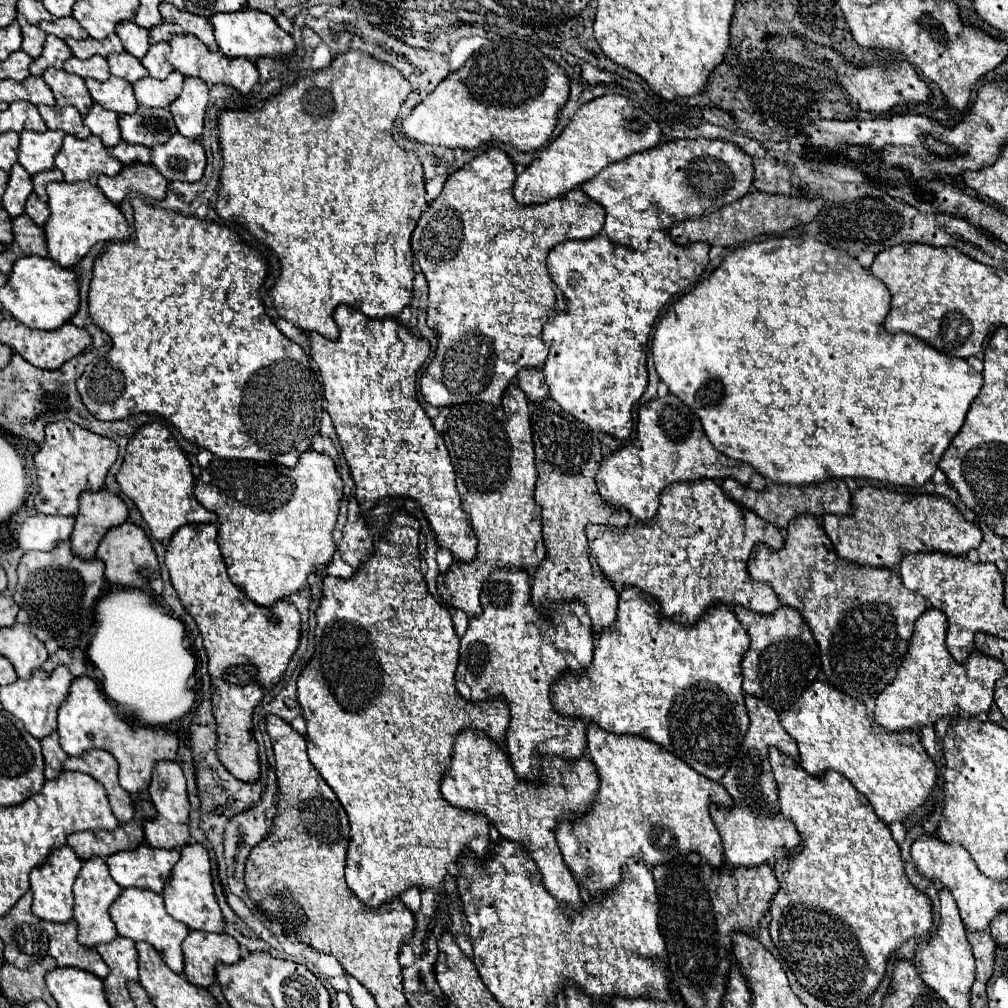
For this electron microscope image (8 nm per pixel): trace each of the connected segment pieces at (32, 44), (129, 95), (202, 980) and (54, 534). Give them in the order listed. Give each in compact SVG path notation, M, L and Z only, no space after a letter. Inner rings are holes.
M17 16L17 22L21 24L21 32L23 32L23 50L29 56L37 58L41 54L41 50L43 50L43 42L45 42L47 34L37 26L27 24L27 20L23 20L23 16Z
M111 76L105 82L87 78L85 80L89 94L97 104L101 104L107 110L113 110L117 114L133 114L137 110L137 100L133 96L131 84L123 78Z
M191 930L183 940L183 956L185 956L185 978L201 988L207 988L215 982L215 964L231 964L237 962L239 944L231 940L227 934L207 934L199 930Z
M29 516L19 528L19 546L23 550L51 550L55 544L69 540L73 524L73 516Z

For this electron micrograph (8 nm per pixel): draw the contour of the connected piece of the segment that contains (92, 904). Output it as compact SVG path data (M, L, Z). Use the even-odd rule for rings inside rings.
M101 856L89 858L83 862L83 868L77 874L77 880L73 884L73 918L77 920L77 938L83 946L99 946L103 942L111 942L117 936L117 930L109 918L109 906L119 898L121 888L115 884L115 880L109 874L109 868Z

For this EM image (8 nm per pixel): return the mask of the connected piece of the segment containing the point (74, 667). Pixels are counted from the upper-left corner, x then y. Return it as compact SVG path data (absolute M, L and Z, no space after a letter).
M59 648L55 654L51 654L51 656L47 658L47 662L43 664L43 670L51 672L53 668L57 668L57 666L61 666L61 664L67 666L73 676L81 676L81 674L85 674L85 670L87 670L85 652L81 652L81 654L77 656L77 654L73 654L73 652L65 652L65 650Z

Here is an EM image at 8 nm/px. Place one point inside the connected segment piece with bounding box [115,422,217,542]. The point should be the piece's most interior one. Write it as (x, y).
(155, 474)

